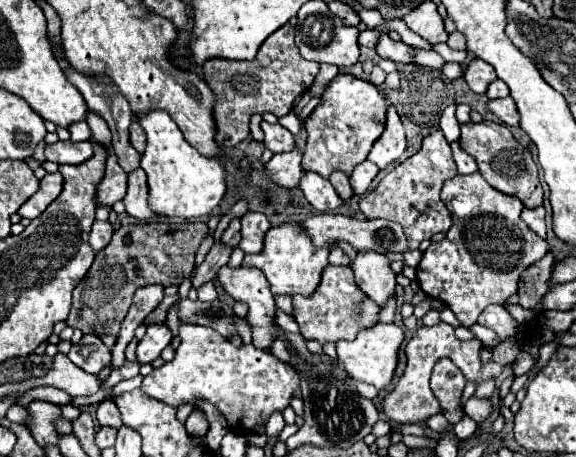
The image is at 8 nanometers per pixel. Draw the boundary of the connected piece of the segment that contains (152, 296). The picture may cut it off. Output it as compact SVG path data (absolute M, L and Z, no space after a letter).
M147 285L141 287L135 297L133 297L133 305L125 317L125 321L121 323L121 331L115 343L115 353L113 353L113 369L123 367L125 363L125 349L133 339L133 331L143 323L143 319L161 303L163 299L163 287L161 285Z

